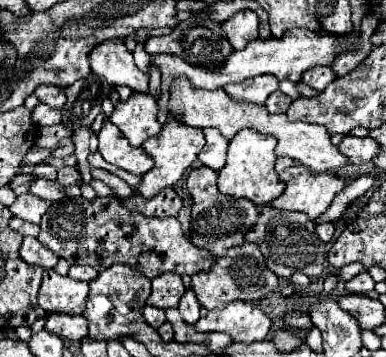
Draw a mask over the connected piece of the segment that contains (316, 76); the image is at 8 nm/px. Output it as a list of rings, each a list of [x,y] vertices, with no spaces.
[[[317,65],[317,67],[313,67],[313,69],[307,69],[307,71],[303,73],[301,81],[307,83],[309,87],[321,91],[321,89],[325,89],[335,77],[337,77],[337,75],[335,75],[335,71],[333,71],[333,65]]]

